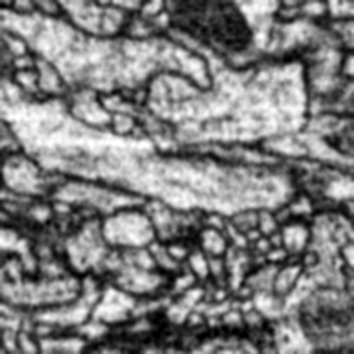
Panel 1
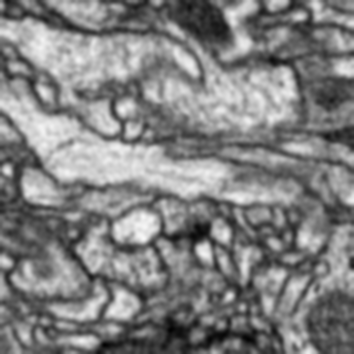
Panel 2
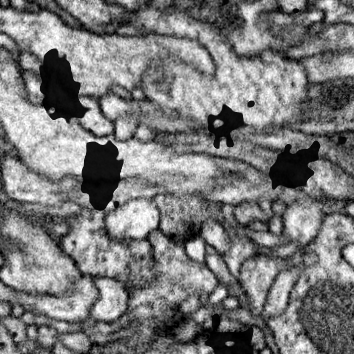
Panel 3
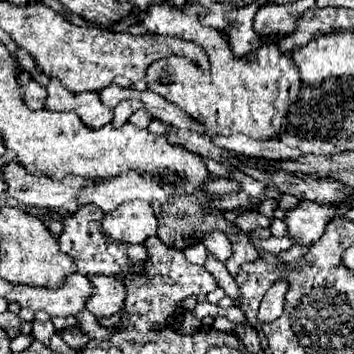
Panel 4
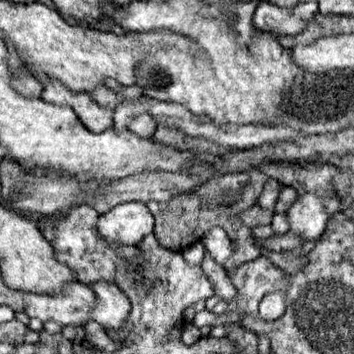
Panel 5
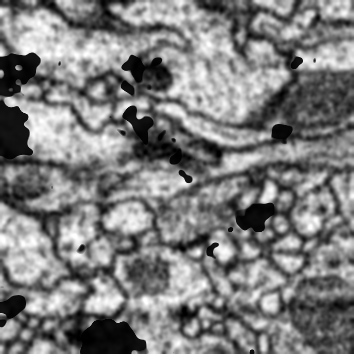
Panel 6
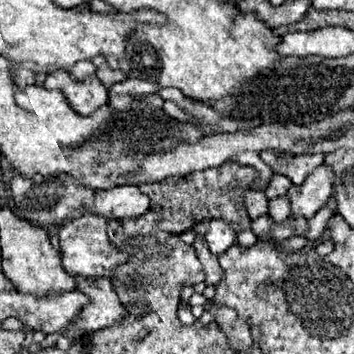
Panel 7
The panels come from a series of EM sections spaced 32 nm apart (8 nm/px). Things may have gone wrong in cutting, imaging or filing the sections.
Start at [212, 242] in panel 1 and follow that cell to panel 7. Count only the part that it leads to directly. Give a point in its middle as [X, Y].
[220, 237]

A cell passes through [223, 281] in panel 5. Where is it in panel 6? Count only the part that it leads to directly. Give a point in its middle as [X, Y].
[217, 274]

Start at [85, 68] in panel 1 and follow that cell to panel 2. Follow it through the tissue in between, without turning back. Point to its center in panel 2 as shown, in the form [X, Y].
[81, 63]

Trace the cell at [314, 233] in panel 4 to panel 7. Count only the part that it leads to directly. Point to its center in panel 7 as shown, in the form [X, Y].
[308, 199]

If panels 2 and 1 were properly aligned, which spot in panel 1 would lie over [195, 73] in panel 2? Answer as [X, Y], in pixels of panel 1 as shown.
[202, 73]

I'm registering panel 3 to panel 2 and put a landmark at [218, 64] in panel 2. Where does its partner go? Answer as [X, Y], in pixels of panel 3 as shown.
[234, 58]

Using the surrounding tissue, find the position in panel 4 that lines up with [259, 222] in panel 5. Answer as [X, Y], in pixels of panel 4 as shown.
[259, 226]

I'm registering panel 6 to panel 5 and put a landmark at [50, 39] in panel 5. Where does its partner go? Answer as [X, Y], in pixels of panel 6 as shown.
[53, 42]

